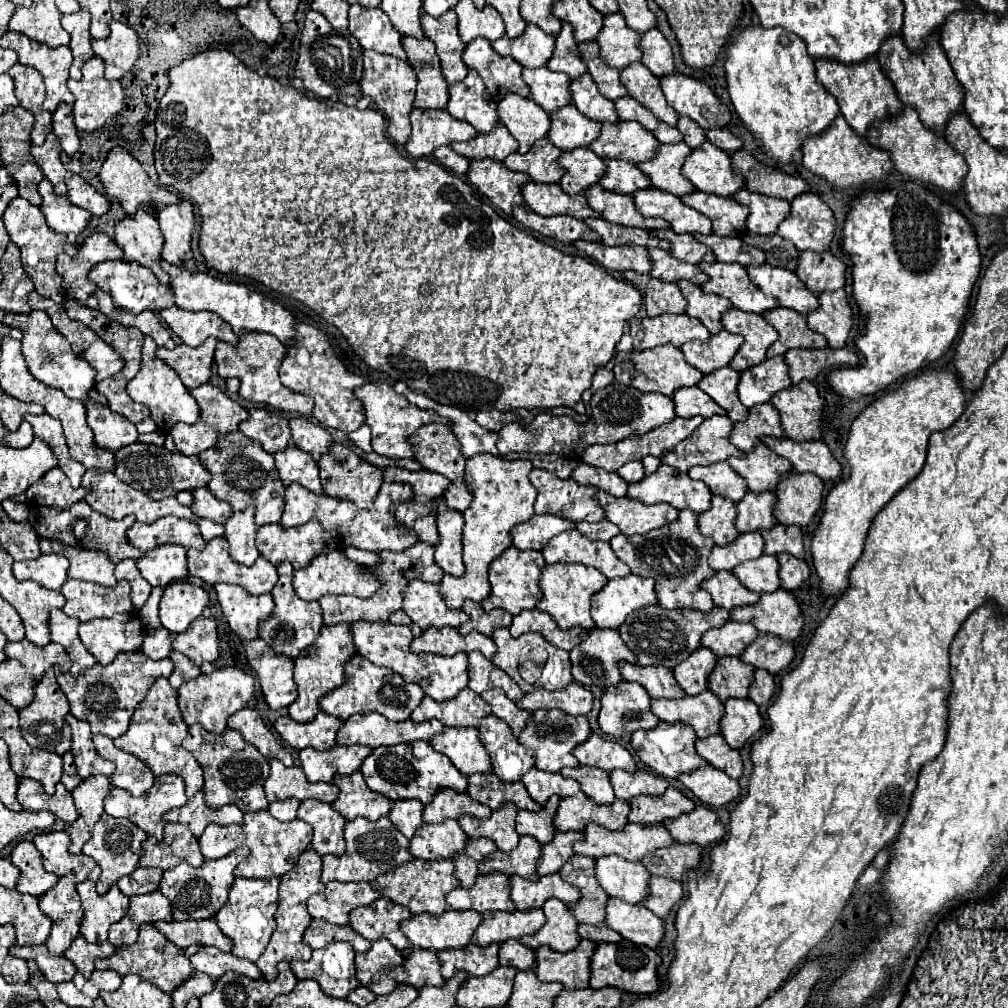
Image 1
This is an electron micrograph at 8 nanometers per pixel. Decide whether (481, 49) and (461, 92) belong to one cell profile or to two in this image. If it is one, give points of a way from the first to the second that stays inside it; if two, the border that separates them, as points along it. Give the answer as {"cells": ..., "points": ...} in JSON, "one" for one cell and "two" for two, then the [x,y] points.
{"cells":"two","points":[[468,69],[474,70],[481,76],[487,90],[489,90],[489,94],[492,94],[493,98],[498,100]]}

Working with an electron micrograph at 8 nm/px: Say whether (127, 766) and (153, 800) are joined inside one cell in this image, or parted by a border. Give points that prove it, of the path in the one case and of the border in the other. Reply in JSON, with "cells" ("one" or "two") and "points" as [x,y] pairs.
{"cells":"two","points":[[112,787],[124,788],[125,790],[128,790],[133,796],[139,797],[145,794],[145,792],[148,792],[153,787],[156,777]]}

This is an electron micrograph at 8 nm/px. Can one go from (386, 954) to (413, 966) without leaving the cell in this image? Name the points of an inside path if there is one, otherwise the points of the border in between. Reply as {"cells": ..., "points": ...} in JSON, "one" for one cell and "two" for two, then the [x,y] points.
{"cells":"two","points":[[398,985],[397,982],[395,982],[393,978],[389,976],[389,970],[390,967],[400,966],[405,961],[405,954]]}

